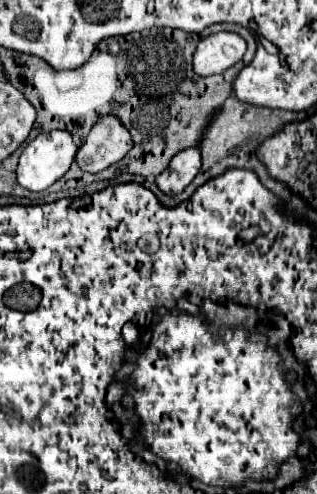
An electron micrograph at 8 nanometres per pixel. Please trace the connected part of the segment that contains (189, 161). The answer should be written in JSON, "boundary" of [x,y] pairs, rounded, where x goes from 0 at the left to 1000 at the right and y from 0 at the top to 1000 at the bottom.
{"boundary":[[[590,300],[584,308],[565,308],[527,344],[514,344],[495,360],[489,372],[502,385],[527,397],[558,397],[571,393],[621,356],[634,340],[634,312],[628,300]]]}

